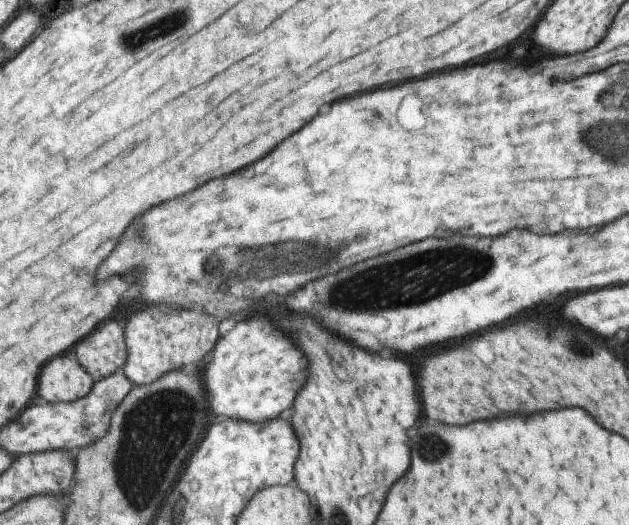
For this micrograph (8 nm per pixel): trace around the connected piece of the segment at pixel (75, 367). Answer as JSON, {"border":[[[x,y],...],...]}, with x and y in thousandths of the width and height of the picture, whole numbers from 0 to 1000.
{"border":[[[95,678],[64,712],[64,754],[76,770],[114,770],[149,743],[149,716],[118,678]]]}

